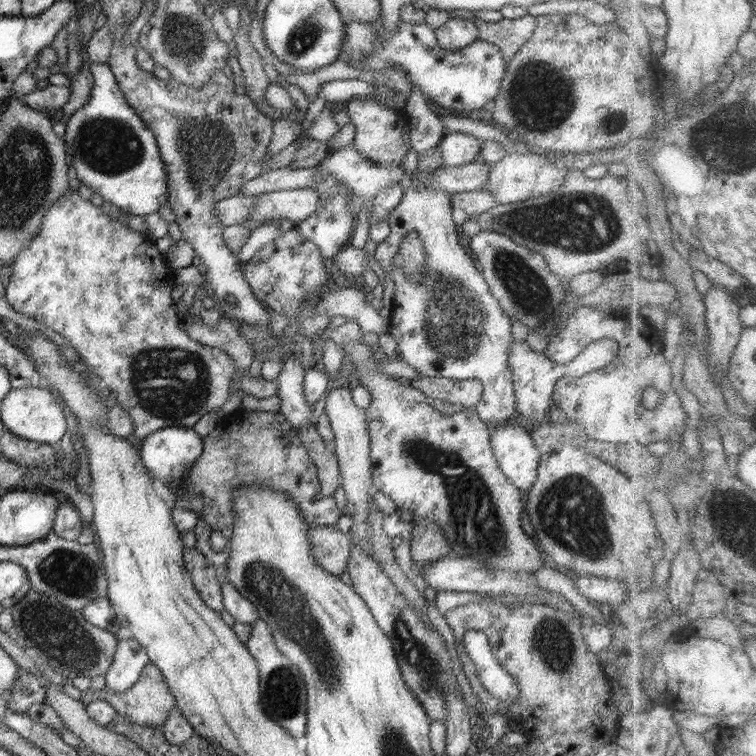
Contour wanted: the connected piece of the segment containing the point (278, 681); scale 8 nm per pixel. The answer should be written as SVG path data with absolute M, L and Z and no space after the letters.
M264 620L251 625L250 639L245 643L250 655L256 660L260 672L261 705L264 712L282 725L294 738L304 738L307 725L307 688L299 669L278 652L270 626Z

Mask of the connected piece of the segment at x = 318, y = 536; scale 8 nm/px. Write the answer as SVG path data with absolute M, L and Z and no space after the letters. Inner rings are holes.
M337 526L310 527L308 531L311 555L330 574L346 572L353 545L351 535Z

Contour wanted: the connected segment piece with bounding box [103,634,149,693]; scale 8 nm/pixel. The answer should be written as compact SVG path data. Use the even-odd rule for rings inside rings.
M126 634L120 637L113 656L112 666L103 677L110 692L122 693L136 684L149 657L138 642Z

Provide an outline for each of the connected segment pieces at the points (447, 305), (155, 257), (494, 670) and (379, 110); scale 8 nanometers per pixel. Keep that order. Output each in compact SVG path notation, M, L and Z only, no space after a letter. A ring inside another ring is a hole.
M440 148L428 153L418 154L418 169L413 174L410 186L405 187L404 196L396 209L390 212L386 221L390 234L378 243L373 257L382 267L383 273L390 274L396 288L391 302L389 315L389 330L397 341L397 350L402 359L414 367L421 375L427 377L442 377L452 380L476 379L483 384L483 395L477 405L476 413L491 426L504 424L508 421L521 419L516 409L516 397L513 389L512 373L509 369L509 348L513 341L511 328L512 317L505 314L499 300L490 293L489 286L478 272L474 260L458 242L458 231L452 220L452 194L442 193L442 190L429 188L429 176L442 168ZM409 232L417 232L423 242L427 254L424 271L424 281L412 281L406 277L402 269L391 266L393 258L398 254L402 239Z
M69 188L62 199L56 201L52 208L46 212L39 233L31 240L28 248L22 250L14 259L14 262L10 262L10 265L8 265L12 269L12 275L8 286L4 289L4 294L6 302L12 307L12 310L45 324L48 328L66 338L68 344L78 352L81 362L94 373L94 376L101 378L101 387L106 391L106 394L116 394L116 404L120 404L120 408L123 408L124 412L132 419L134 438L146 438L150 433L161 428L193 428L204 415L214 413L214 411L222 408L230 400L230 384L235 372L235 364L226 351L192 340L183 330L181 327L182 319L176 315L172 302L172 278L168 274L169 267L167 266L166 255L160 253L156 244L141 232L126 227L128 218L129 214L123 214L118 218L112 218L112 216L104 214L102 208L82 199L78 192Z
M468 630L464 635L464 650L475 665L475 672L494 698L510 704L518 696L517 682L511 678L493 654L484 632Z
M371 98L350 99L346 102L345 108L354 128L356 136L354 136L354 147L367 160L376 164L394 164L394 166L402 166L404 156L410 152L409 126L406 118L400 116L400 130L397 128L398 114L395 110Z

